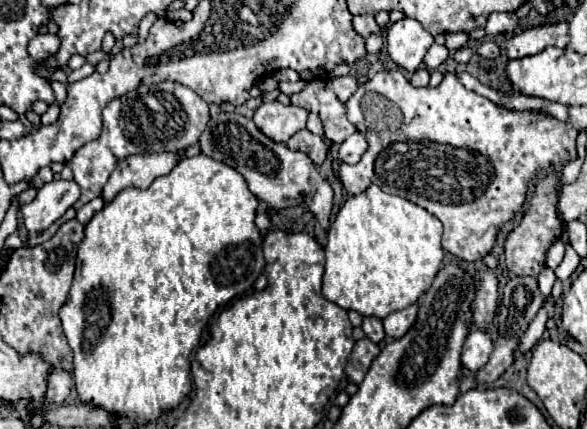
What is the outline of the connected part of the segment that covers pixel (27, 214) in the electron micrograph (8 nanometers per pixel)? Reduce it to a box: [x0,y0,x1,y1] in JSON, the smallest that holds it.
[21,180,81,232]

